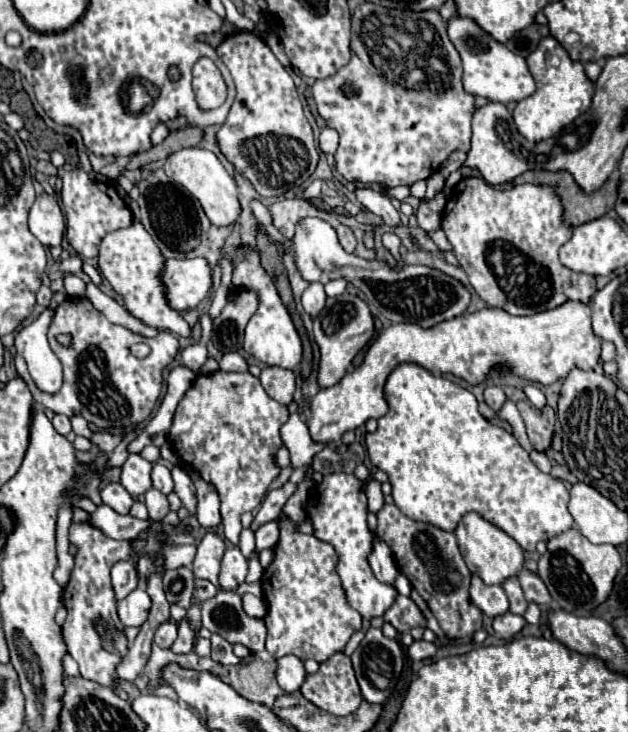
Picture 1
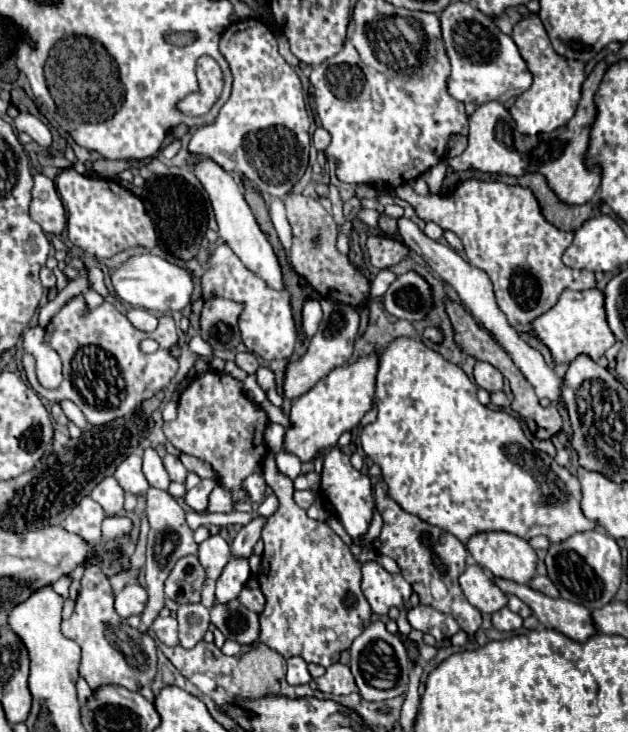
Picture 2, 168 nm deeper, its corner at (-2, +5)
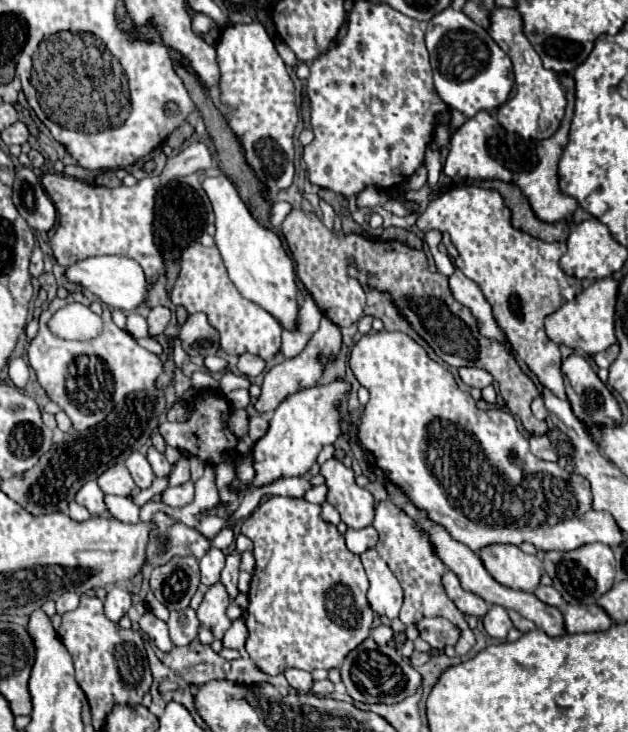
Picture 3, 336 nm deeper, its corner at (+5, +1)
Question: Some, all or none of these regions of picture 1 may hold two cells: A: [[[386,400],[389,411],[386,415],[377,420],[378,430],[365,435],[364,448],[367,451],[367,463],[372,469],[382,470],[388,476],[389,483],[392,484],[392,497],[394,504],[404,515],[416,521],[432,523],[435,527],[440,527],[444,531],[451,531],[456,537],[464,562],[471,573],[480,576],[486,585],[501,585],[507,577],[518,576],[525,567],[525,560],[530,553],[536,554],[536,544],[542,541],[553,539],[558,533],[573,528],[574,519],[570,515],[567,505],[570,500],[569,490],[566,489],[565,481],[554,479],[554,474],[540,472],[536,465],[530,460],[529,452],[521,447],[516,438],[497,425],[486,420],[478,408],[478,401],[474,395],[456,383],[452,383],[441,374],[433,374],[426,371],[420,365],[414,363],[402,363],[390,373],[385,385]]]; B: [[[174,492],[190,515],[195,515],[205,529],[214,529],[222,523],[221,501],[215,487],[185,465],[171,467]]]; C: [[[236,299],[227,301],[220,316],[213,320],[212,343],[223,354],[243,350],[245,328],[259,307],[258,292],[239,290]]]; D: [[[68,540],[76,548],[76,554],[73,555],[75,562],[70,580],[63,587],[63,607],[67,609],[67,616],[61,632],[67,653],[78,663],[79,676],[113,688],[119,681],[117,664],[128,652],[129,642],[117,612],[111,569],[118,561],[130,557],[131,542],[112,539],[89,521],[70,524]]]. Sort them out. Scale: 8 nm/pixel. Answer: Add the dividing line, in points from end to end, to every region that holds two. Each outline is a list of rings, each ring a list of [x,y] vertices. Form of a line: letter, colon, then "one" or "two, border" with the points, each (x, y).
A: two, border (453, 532), (459, 519), (466, 512), (473, 510), (499, 526), (526, 555)
B: two, border (182, 465), (194, 486), (196, 497), (195, 514)
C: one
D: one

